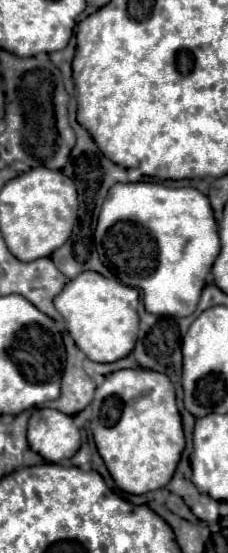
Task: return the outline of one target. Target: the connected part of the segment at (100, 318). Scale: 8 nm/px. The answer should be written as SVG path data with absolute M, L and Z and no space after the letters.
M84 271L66 283L62 293L54 299L54 307L64 317L74 343L86 353L88 359L98 363L114 363L132 351L138 335L136 289L100 273Z

